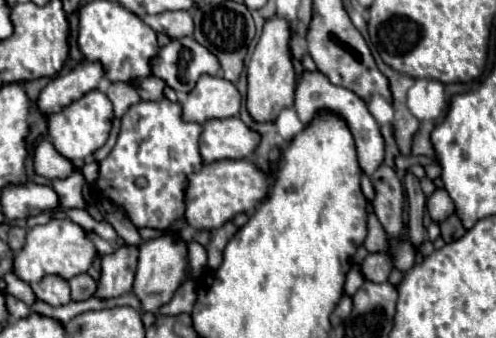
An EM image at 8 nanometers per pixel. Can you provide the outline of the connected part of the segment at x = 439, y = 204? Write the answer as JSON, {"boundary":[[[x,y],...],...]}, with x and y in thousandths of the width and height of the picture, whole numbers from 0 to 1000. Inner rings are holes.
{"boundary":[[[881,559],[865,589],[861,589],[861,624],[869,654],[877,660],[893,660],[905,636],[913,636],[917,607],[909,595],[909,583],[901,577],[897,559]]]}

